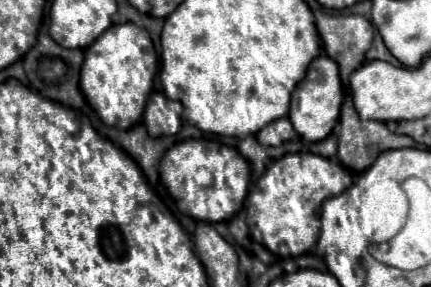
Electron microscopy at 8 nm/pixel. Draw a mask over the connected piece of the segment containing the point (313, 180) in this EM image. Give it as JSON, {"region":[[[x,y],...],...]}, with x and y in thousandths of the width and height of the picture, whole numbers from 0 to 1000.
{"region":[[[671,533],[638,554],[596,631],[568,704],[571,777],[585,833],[652,902],[722,875],[740,833],[740,728],[759,686],[819,645],[814,603],[787,561],[731,533]]]}

